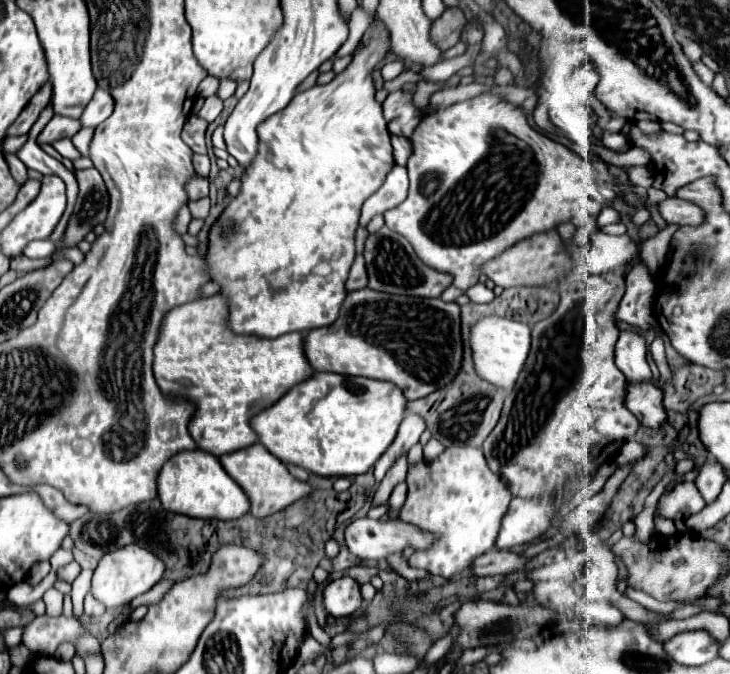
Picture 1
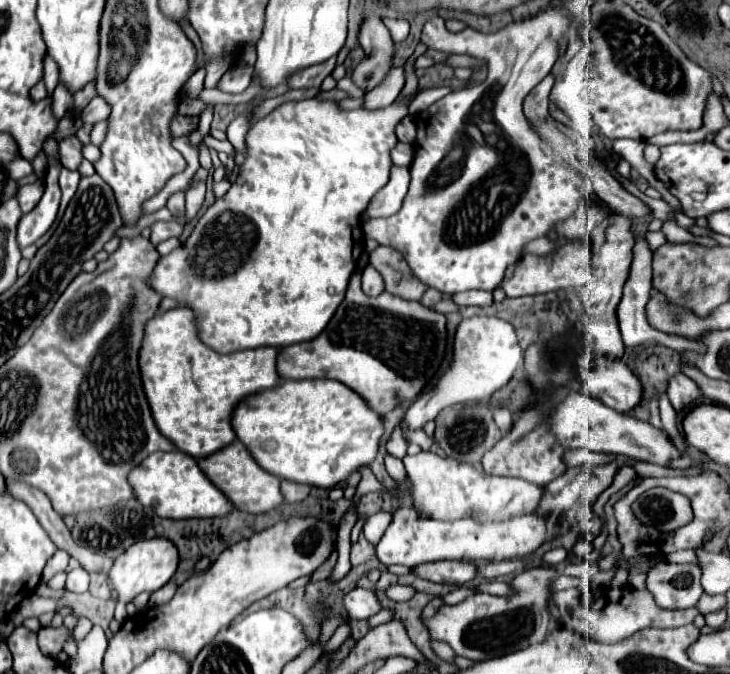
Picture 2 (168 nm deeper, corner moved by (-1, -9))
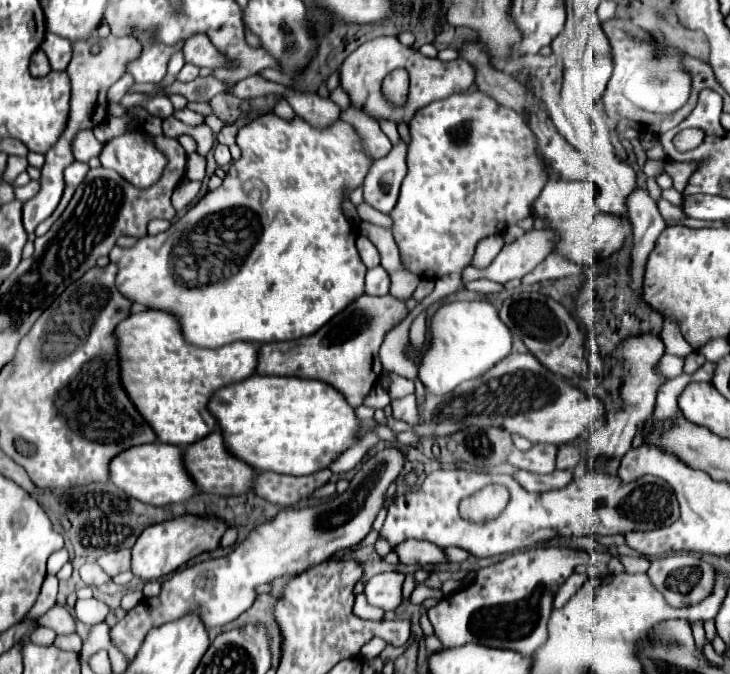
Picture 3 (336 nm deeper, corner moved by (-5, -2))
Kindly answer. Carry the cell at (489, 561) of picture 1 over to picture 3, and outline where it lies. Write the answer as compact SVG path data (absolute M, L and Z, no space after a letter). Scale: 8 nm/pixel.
M408 540L408 542L400 542L400 546L396 546L396 550L392 552L398 554L398 560L402 564L410 564L410 566L428 566L446 560L442 550L432 542Z

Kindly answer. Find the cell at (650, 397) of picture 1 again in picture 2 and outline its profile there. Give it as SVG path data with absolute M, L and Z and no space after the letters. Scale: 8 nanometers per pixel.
M580 359L580 381L592 397L618 413L630 413L640 403L640 379L622 361Z

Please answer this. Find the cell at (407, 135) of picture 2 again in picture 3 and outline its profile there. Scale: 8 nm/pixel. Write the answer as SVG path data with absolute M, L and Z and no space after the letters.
M400 142L388 156L374 160L364 178L364 202L372 208L390 214L396 206L400 184L406 176L406 144Z

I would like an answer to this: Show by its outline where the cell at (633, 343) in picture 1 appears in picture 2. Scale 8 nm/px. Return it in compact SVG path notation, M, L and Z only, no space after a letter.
M638 237L636 245L634 245L634 261L632 261L632 269L630 269L630 279L626 281L626 287L624 287L624 297L618 305L618 325L620 325L620 333L622 333L622 341L624 341L624 347L628 349L634 349L634 347L640 347L642 343L655 341L663 342L663 345L674 349L675 351L684 351L684 349L694 349L694 351L704 351L704 345L698 343L698 341L690 341L686 337L678 337L678 335L666 335L666 333L660 333L656 329L652 329L646 321L646 313L644 313L644 305L650 297L650 287L652 287L652 251L648 249L646 245L646 239L644 237Z

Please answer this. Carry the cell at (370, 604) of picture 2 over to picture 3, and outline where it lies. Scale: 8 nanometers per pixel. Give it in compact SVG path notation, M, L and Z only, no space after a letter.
M384 572L366 582L364 594L368 602L380 606L382 610L396 610L402 602L402 582L404 574L400 572Z

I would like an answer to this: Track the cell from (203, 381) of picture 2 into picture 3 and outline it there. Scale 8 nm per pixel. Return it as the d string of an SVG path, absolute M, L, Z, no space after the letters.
M158 310L130 314L124 322L120 322L120 326L116 326L116 342L120 342L120 380L124 382L124 390L128 390L128 398L132 398L136 410L144 414L146 422L156 432L158 440L176 446L188 446L192 442L198 442L214 430L216 420L206 410L208 398L220 386L240 382L250 374L254 374L258 362L256 354L258 348L250 342L234 342L214 350L184 344L176 318L168 312L158 312Z

